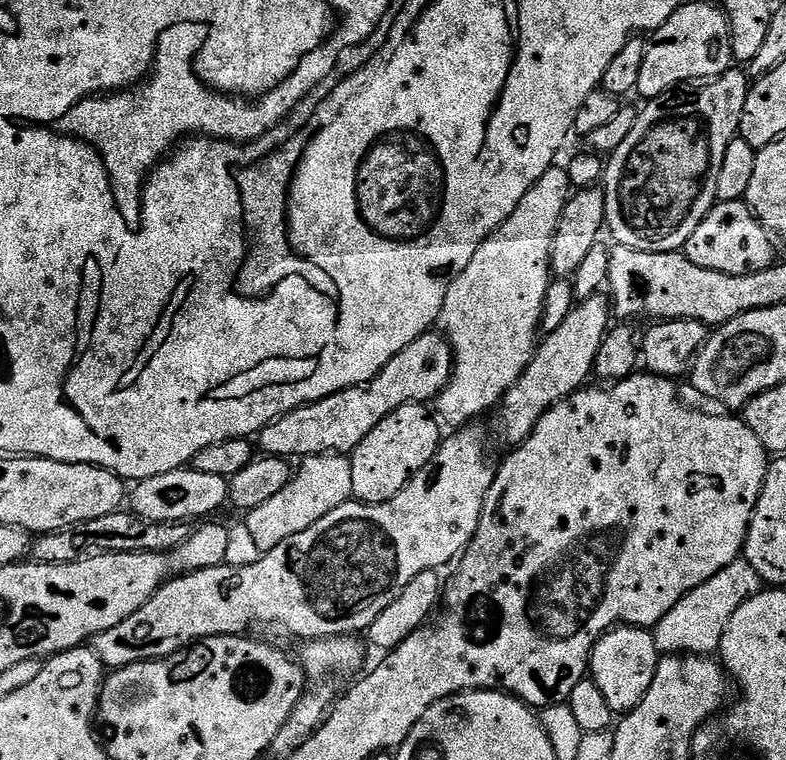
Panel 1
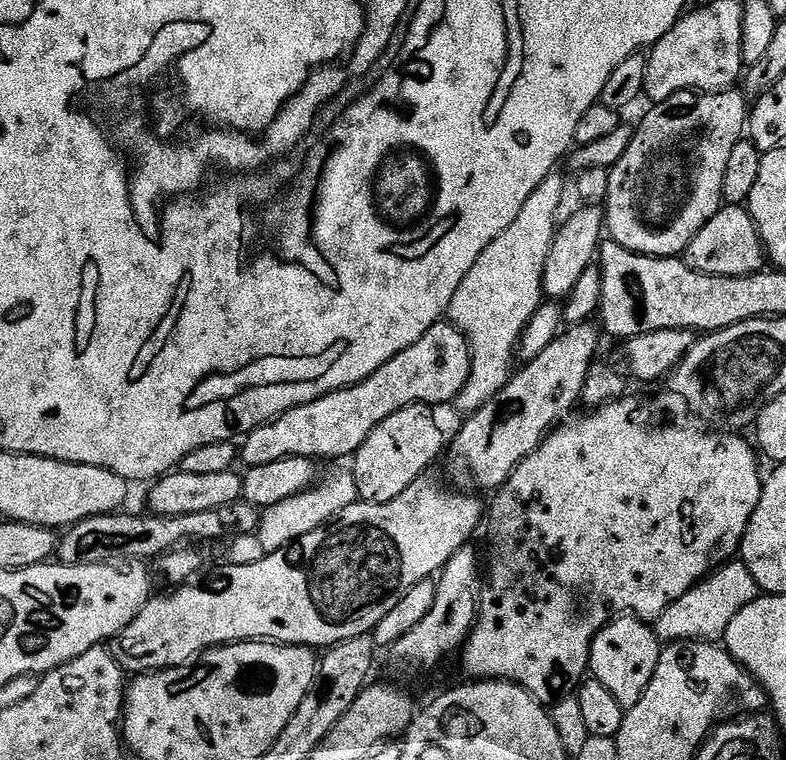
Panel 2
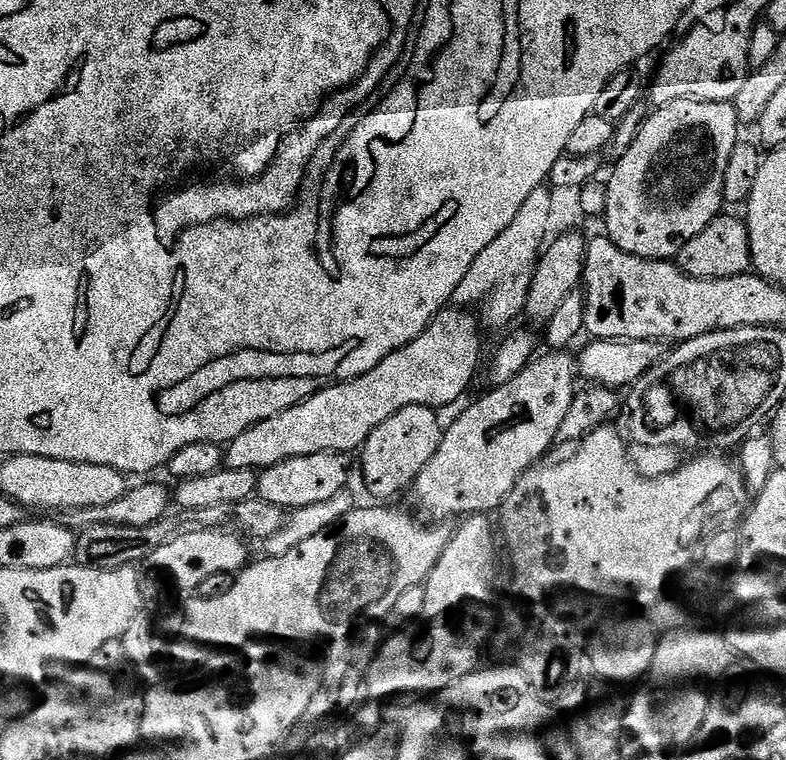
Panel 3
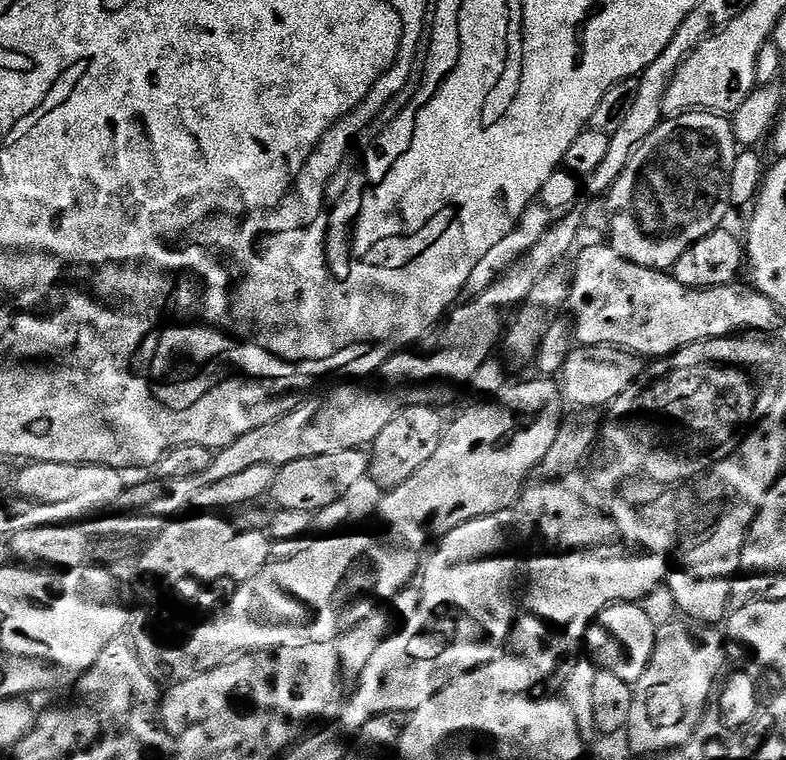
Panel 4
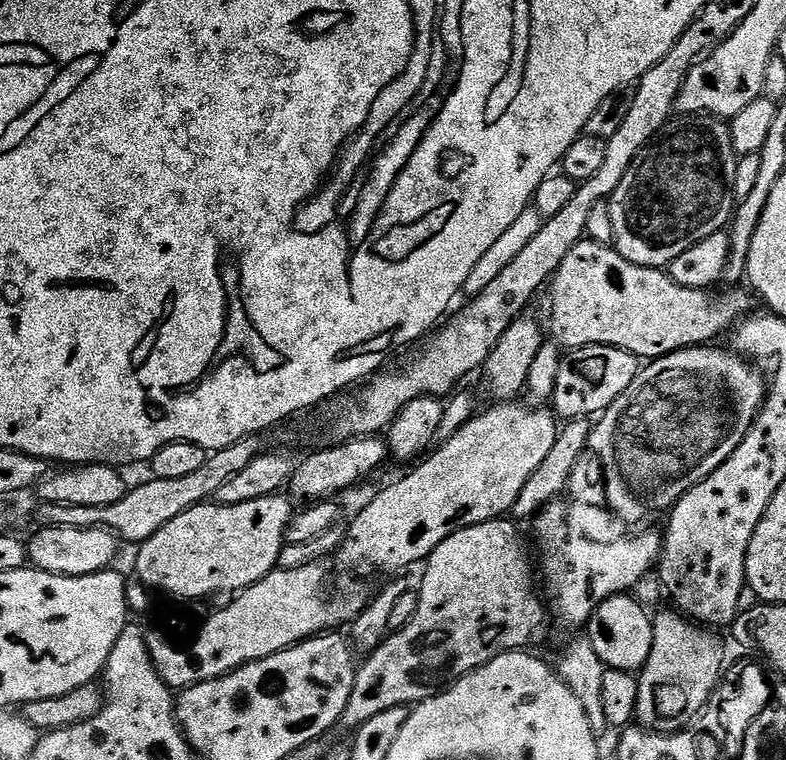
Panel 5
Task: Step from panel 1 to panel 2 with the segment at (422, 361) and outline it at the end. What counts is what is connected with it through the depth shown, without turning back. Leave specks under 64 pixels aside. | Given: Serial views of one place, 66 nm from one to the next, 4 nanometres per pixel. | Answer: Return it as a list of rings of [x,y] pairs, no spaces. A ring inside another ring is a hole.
[[[441,322],[430,326],[414,346],[402,350],[390,362],[386,362],[370,378],[366,378],[361,384],[351,384],[349,388],[340,388],[337,392],[327,392],[312,400],[309,404],[299,404],[289,412],[284,412],[274,420],[260,425],[254,431],[243,437],[242,460],[248,468],[254,466],[266,466],[266,462],[278,462],[287,456],[348,456],[351,457],[370,438],[370,430],[381,424],[390,414],[402,410],[411,404],[436,404],[451,405],[459,396],[462,386],[468,381],[468,374],[472,369],[472,355],[468,349],[468,339],[460,333],[459,328],[451,322]]]

